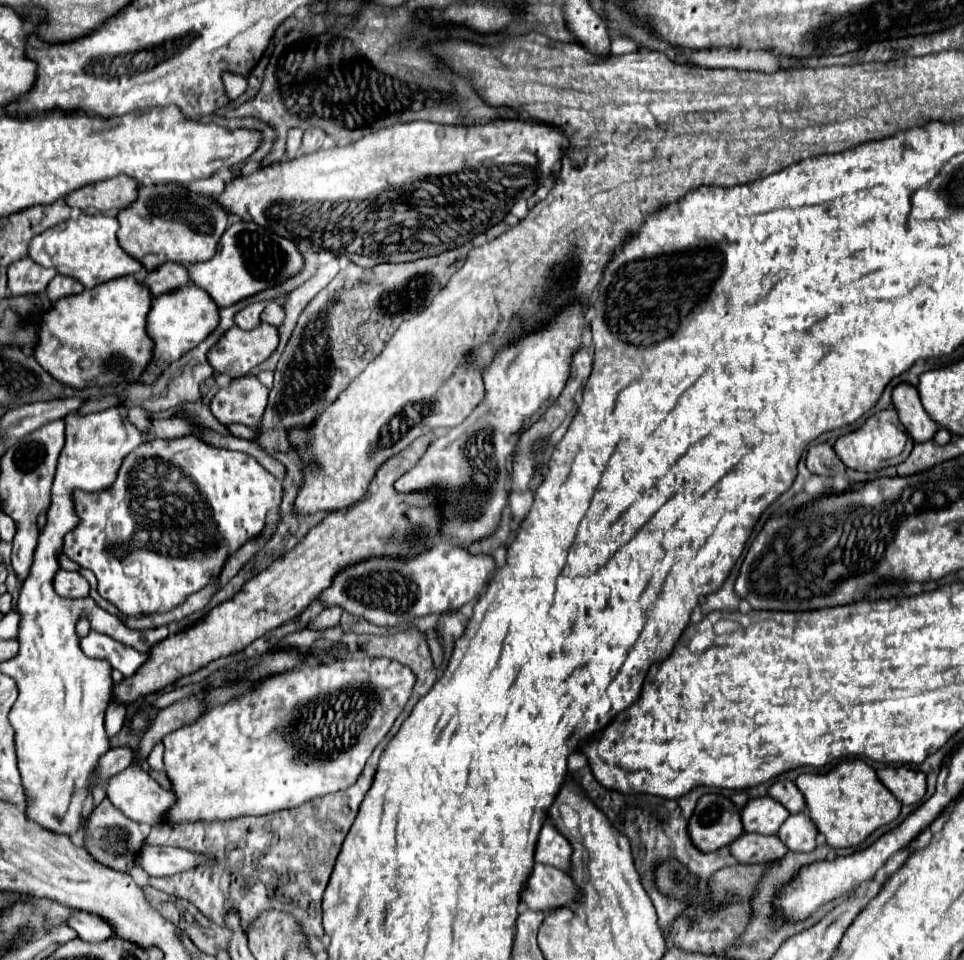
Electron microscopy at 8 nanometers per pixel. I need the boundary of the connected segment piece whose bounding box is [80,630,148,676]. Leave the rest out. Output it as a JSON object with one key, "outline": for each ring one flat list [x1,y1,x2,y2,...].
{"outline":[[90,632,88,636,80,638,80,648,90,658,102,658,112,664,112,668,120,670,124,676,132,676,146,660,148,654,138,652,110,636,104,636,100,632]]}

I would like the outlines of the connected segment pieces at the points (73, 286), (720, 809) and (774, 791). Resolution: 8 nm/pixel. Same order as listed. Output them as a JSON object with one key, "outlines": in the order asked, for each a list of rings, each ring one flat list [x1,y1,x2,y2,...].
{"outlines":[[[58,274,58,276,48,284,48,288,46,288,46,296,48,296,50,302,56,302,56,300,60,300,60,298,64,298,64,296,80,294,82,290,84,290,84,286,82,286,78,280]],[[704,794,690,818,688,832,698,850,718,850,730,846,744,834,740,810,722,794]],[[790,780,774,782,772,788,770,788,770,796,772,796,774,800,778,800,786,810,790,810,790,814,796,814,796,812,806,810,804,796,802,796,800,790,796,788,796,784,790,782]]]}

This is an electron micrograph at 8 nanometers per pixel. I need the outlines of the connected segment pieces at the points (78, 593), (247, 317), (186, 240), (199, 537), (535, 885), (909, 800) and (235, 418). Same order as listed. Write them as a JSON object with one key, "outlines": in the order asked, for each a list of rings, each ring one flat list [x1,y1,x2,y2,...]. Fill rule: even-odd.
{"outlines":[[[60,570,54,576,54,590,62,598,84,598,90,592,88,580,80,572,64,572]],[[264,302,246,306,244,310,240,310,240,312,236,314,236,320,234,320,236,326,242,328,242,330,254,330,254,328,258,328,258,326,262,324,262,322,260,322,262,310,264,310]],[[142,186,136,202,118,214,120,230,118,230,118,242,120,246,134,258,142,262,146,270,158,270,166,262,184,262,186,266,194,262,210,260,216,254,216,246,226,230,228,216,220,212,216,202,206,198,204,194,188,192,184,186]],[[198,436,144,442,124,458,112,488,98,494,80,490,74,494,80,524,66,534,62,552,96,574,98,594,122,614,170,612,188,594,216,580,228,558,262,532,266,514,280,508,282,494,280,480,244,452,216,448],[130,566,136,566,134,574,130,574]],[[534,864,526,890,520,898,530,910,550,912,578,902,582,898,582,890,566,872,556,870,554,866]],[[886,766,878,770,878,778,906,806,920,802,926,794,924,772,908,770,904,766]],[[244,376,244,378,236,378,232,380,230,386,222,388,210,402,210,410,212,414,226,426,230,424,244,424,252,430,260,428,260,422,264,418,268,406,268,388,260,386,260,382,256,382,256,376]]]}

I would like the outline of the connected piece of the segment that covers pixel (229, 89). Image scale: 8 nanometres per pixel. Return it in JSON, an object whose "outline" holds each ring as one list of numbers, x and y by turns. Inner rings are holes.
{"outline":[[230,72,223,73,225,92,229,99,235,100,242,95,247,88,247,78]]}

